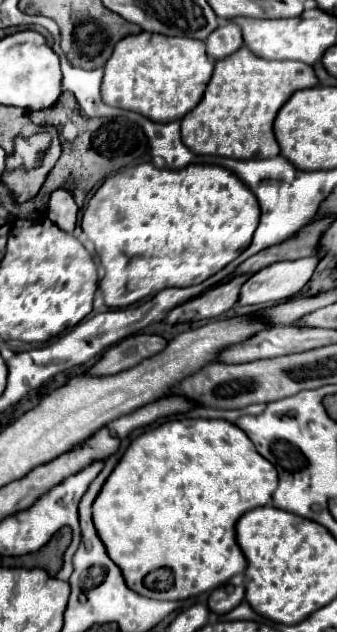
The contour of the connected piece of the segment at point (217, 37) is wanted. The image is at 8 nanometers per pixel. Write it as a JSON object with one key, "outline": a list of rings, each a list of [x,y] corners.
{"outline":[[[231,21],[221,23],[219,29],[215,29],[215,33],[211,33],[211,37],[207,37],[207,41],[205,41],[207,57],[211,61],[223,59],[223,57],[235,53],[235,49],[239,49],[241,45],[243,45],[241,29]]]}

